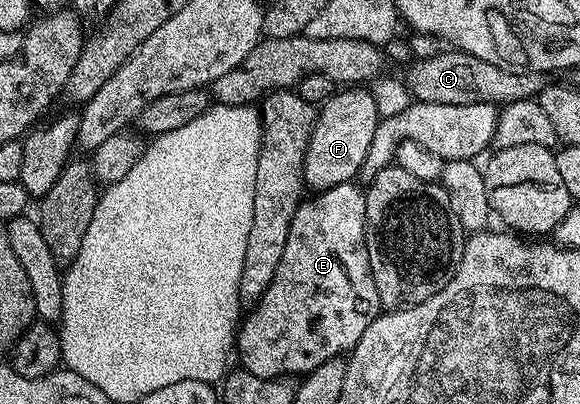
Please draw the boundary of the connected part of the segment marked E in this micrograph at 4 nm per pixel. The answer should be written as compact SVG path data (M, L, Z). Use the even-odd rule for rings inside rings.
M347 182L344 184L337 184L336 186L332 186L331 188L323 188L317 194L311 195L314 196L311 198L303 199L302 203L299 204L298 209L296 210L296 214L292 218L292 226L288 230L288 242L284 242L284 254L280 258L280 266L276 266L276 270L274 271L274 277L272 278L272 282L268 287L266 287L266 292L262 295L262 299L257 301L254 313L251 314L250 317L243 319L240 324L240 331L236 336L236 356L238 352L238 356L242 359L241 367L245 369L247 372L251 372L254 376L259 376L260 378L264 378L265 380L272 380L275 378L285 377L287 374L294 374L290 372L300 372L299 374L307 374L312 371L316 371L322 363L328 363L333 361L335 358L341 357L343 354L349 353L357 344L360 342L360 338L364 334L364 330L368 330L368 326L372 326L372 322L378 317L380 314L380 301L378 299L378 291L376 290L376 282L372 278L372 270L370 269L370 259L368 258L368 250L366 249L366 194L365 191L360 187L357 188L357 183Z

